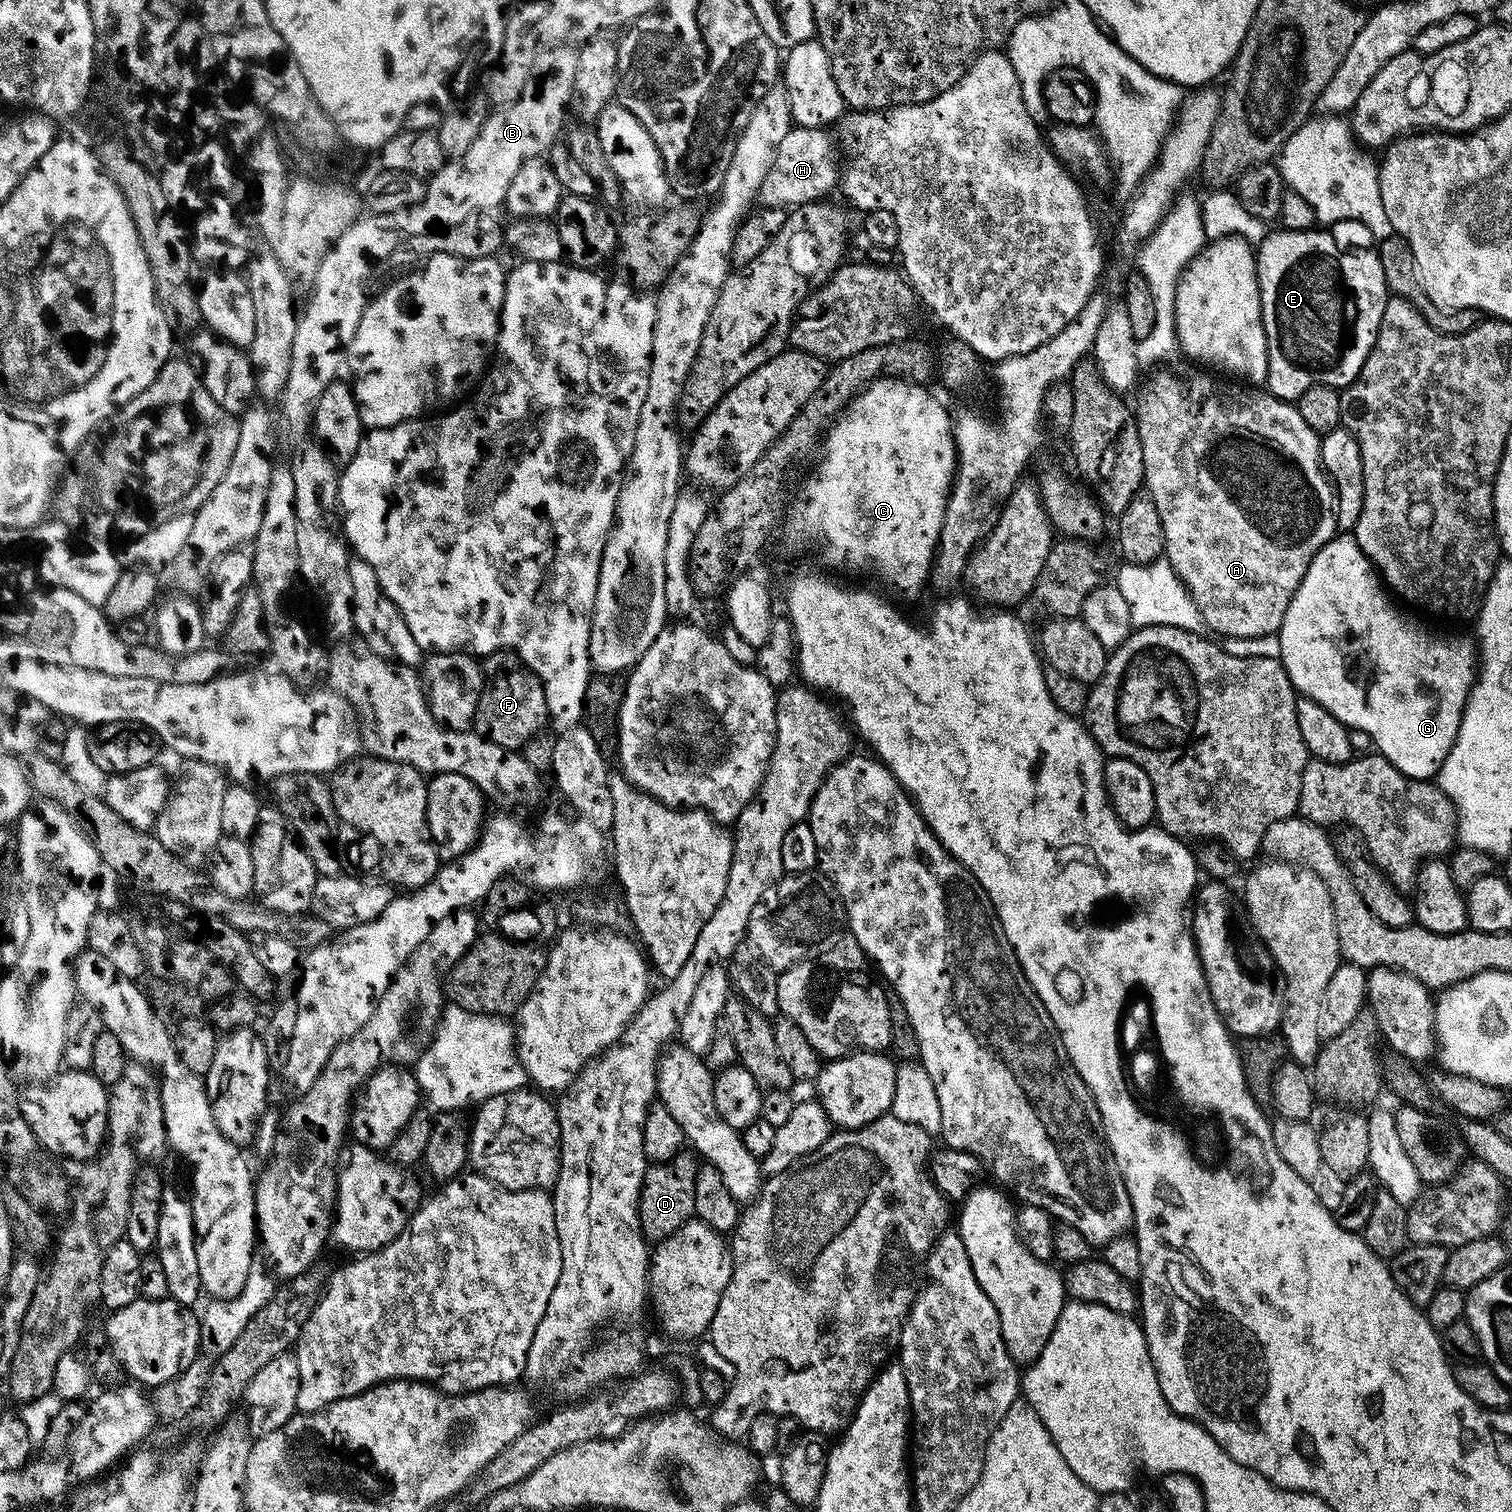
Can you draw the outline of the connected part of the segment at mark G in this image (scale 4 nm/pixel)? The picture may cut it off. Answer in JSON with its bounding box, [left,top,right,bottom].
[1278,534,1478,780]

